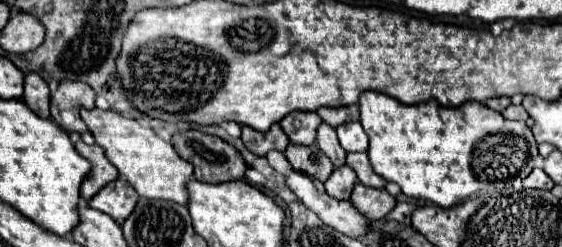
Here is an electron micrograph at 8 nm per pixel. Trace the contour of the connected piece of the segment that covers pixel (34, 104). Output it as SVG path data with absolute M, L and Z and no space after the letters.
M34 72L26 74L24 102L40 118L50 118L50 90L48 90L48 84Z

